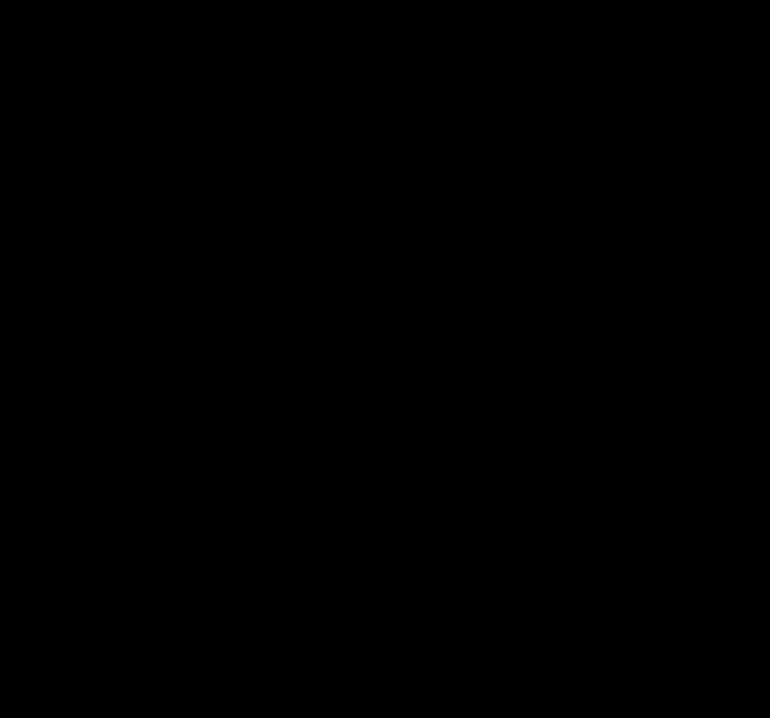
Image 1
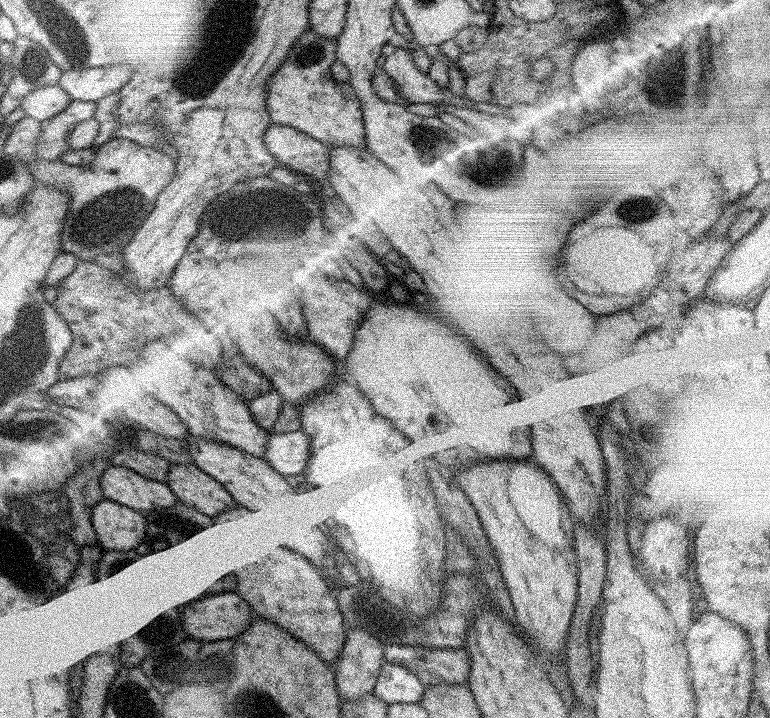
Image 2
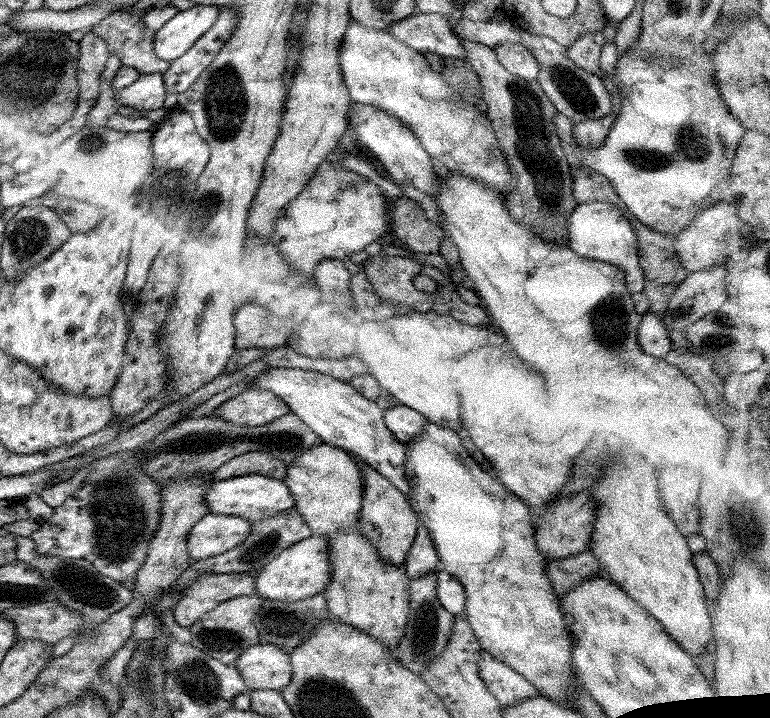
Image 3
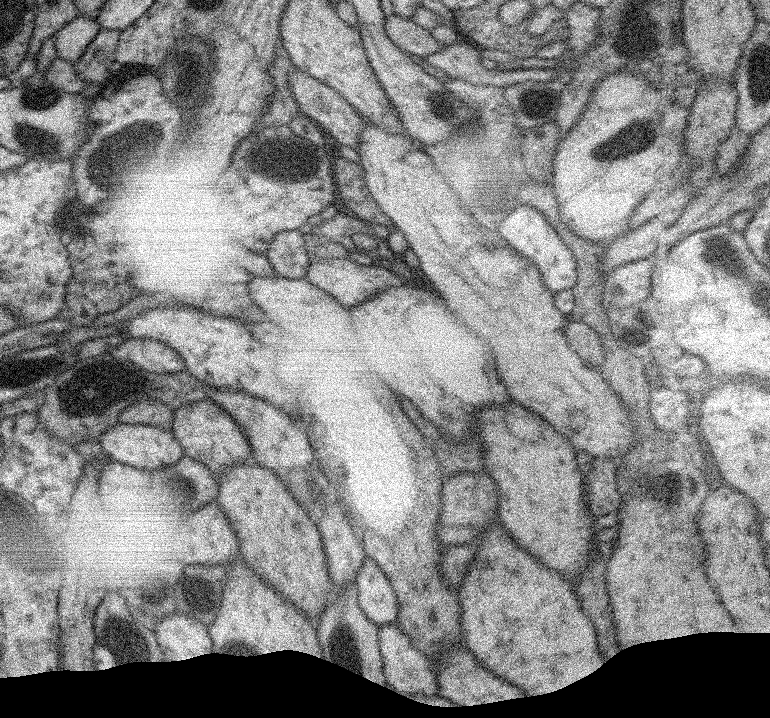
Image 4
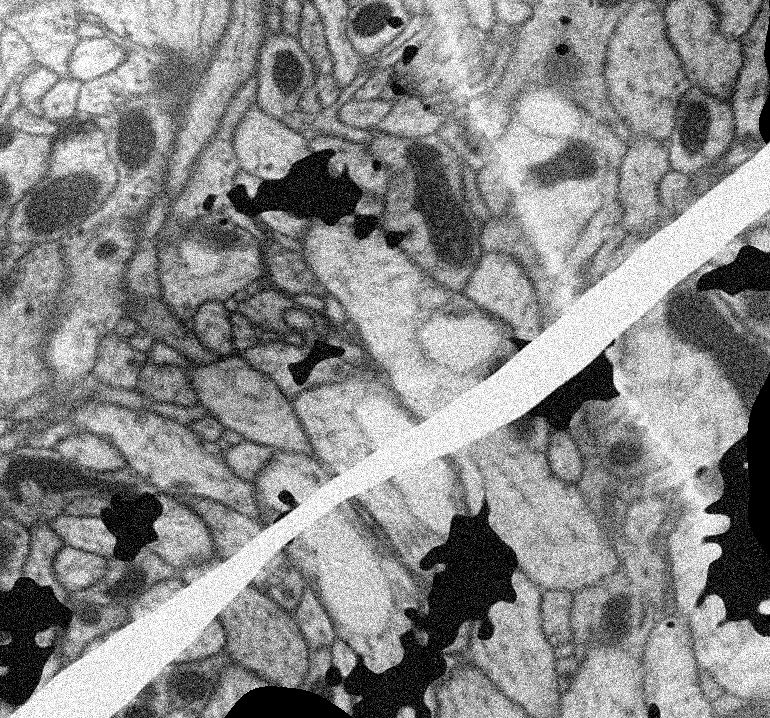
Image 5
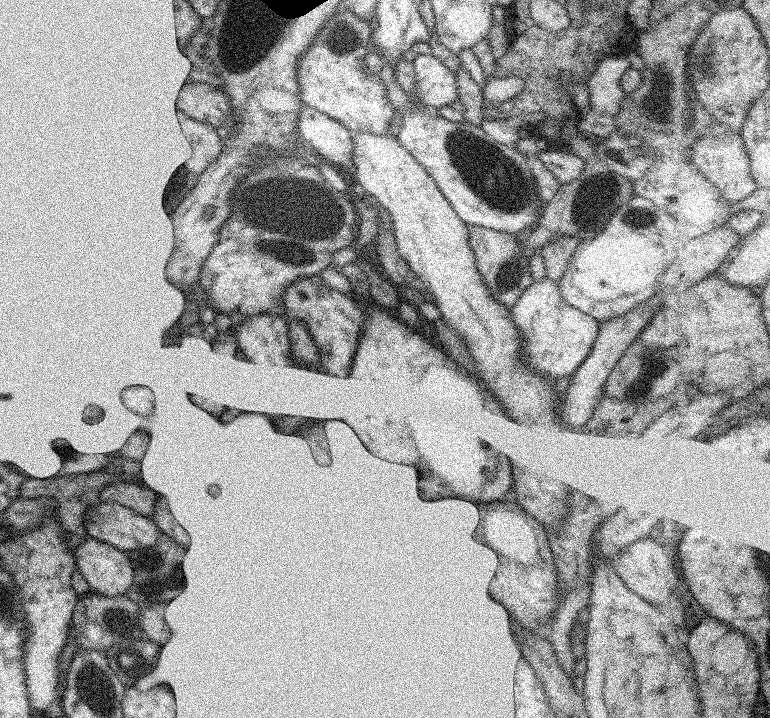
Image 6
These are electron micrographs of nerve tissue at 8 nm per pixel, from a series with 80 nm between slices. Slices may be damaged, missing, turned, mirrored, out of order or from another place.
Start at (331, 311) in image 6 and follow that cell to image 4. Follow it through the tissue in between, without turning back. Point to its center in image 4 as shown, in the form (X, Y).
(351, 283)

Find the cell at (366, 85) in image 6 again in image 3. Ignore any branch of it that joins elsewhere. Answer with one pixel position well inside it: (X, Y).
(378, 69)

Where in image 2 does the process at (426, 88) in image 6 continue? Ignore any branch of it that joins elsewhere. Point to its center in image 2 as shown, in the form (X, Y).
(417, 88)

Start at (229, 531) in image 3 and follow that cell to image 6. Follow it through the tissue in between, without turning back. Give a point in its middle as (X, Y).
(108, 571)

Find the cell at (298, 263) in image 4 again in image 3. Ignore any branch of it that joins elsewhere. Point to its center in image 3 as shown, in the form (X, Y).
(331, 278)

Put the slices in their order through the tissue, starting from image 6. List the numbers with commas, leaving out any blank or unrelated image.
6, 2, 4, 5, 3

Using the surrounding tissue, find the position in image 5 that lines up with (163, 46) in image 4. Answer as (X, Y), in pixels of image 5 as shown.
(119, 107)

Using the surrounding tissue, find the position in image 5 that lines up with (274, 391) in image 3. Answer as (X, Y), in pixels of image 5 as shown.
(118, 440)

